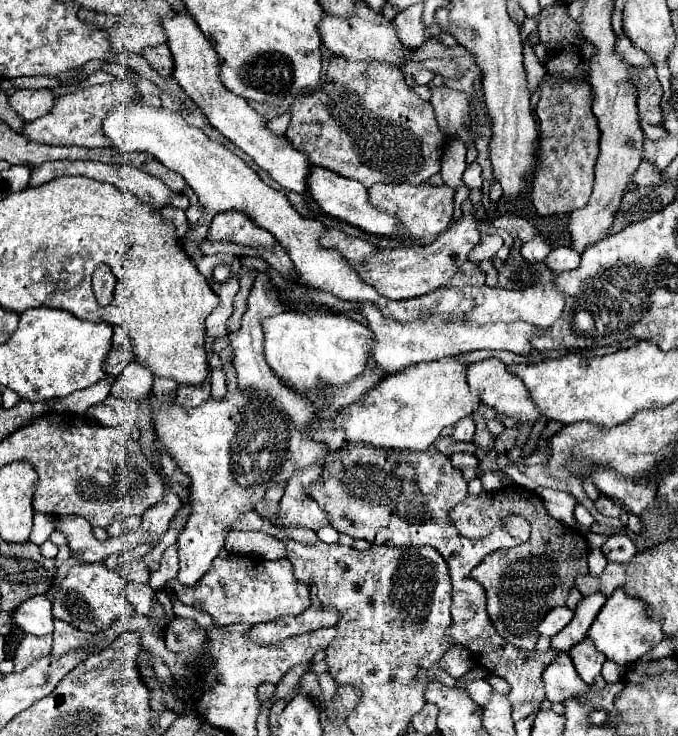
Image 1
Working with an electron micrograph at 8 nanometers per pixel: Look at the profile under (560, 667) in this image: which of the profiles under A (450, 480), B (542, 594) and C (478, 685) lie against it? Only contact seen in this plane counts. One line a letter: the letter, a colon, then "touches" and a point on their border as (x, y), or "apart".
A: touches (543, 674)
B: apart
C: apart

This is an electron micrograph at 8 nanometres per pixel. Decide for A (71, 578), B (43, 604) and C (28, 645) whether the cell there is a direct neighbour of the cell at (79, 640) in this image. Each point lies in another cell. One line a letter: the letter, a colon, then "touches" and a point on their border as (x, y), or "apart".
A: touches (74, 626)
B: touches (52, 626)
C: touches (52, 644)

